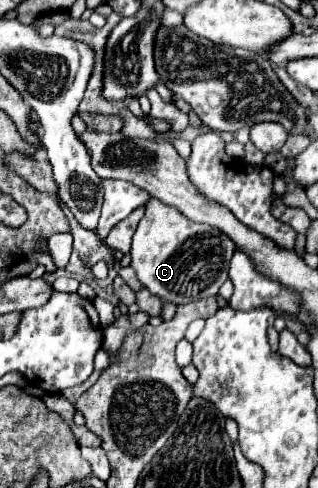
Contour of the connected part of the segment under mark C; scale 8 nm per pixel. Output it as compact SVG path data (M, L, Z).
M149 198L145 204L145 216L141 218L135 236L133 236L133 246L131 246L131 266L137 272L137 278L143 286L149 288L153 296L159 296L165 302L173 304L183 304L183 302L193 302L199 298L209 298L217 296L219 286L227 280L227 266L229 260L235 252L233 242L219 230L203 224L195 224L187 220L179 210L173 210L171 206Z

